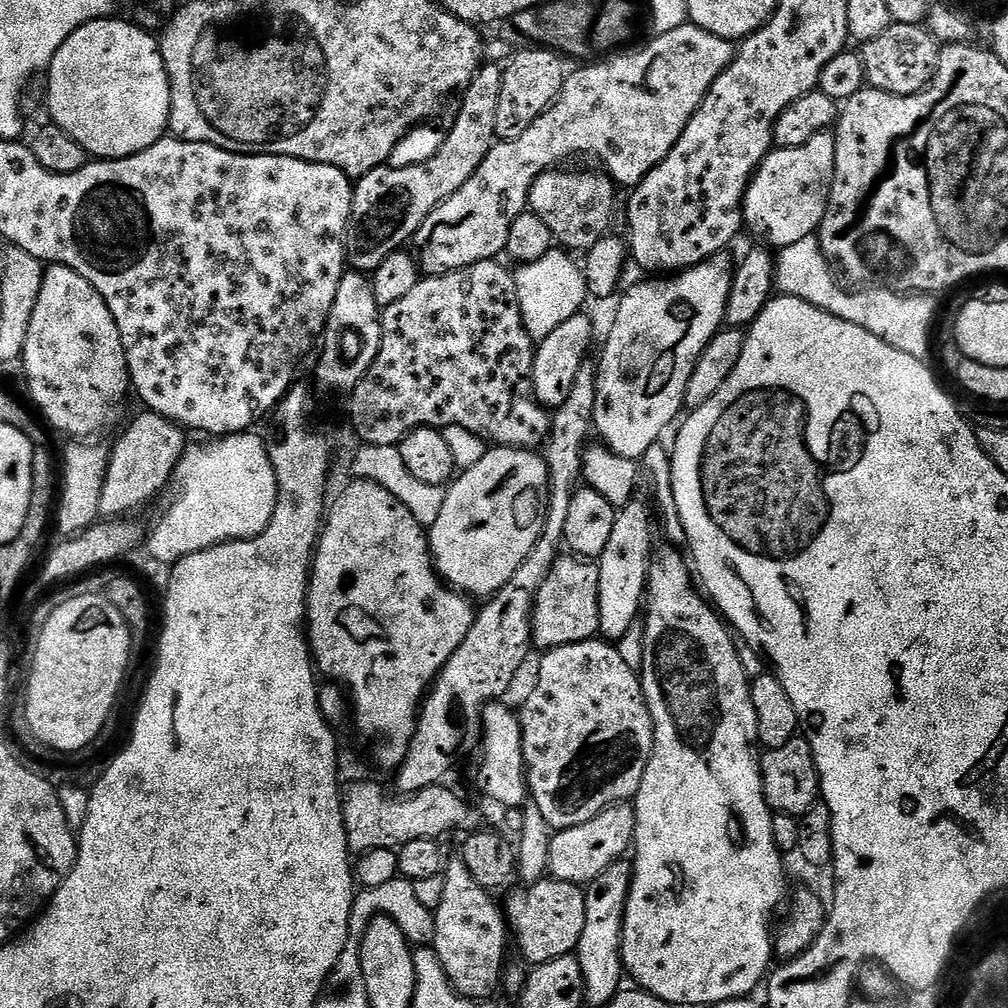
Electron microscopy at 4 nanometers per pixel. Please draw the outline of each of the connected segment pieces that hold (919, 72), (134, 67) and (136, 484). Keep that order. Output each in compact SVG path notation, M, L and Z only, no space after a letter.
M893 23L878 38L863 41L859 49L867 87L877 88L892 96L918 94L934 78L940 61L942 44L923 23Z
M116 19L92 20L74 30L74 34L62 42L46 69L51 123L66 130L66 134L70 134L70 138L96 160L121 160L133 156L165 139L169 131L172 87L157 37L139 28L135 22L128 21L127 24Z
M149 410L142 412L141 416L136 416L129 422L128 429L117 438L116 445L111 445L106 482L102 482L101 517L124 518L132 514L135 508L142 507L147 500L158 495L167 484L169 487L170 481L176 475L176 468L180 465L180 460L184 456L186 447L186 441L184 441L185 429L160 413Z

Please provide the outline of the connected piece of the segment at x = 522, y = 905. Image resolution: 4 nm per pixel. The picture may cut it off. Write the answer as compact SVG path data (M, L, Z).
M545 878L537 881L536 884L520 886L517 889L517 892L508 900L508 910L506 906L506 924L510 929L514 948L516 944L517 950L529 960L529 965L532 966L550 962L559 956L573 955L578 946L578 938L582 938L582 926L586 926L584 888L579 884Z

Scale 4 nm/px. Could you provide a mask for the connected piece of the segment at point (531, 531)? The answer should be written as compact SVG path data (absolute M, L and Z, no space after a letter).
M492 446L487 450L481 460L474 461L465 472L463 469L447 485L438 522L428 532L432 563L440 579L472 598L489 598L510 582L540 538L548 502L547 462L539 451L507 446Z

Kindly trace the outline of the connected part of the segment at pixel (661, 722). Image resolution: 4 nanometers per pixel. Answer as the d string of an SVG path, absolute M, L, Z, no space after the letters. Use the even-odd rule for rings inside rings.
M657 547L650 556L646 603L642 608L644 649L642 650L642 662L638 675L640 685L644 687L644 701L652 715L654 742L652 743L652 757L648 760L642 778L642 786L636 791L634 797L636 810L634 856L636 852L636 860L634 859L632 864L632 885L624 907L620 953L624 959L625 973L629 977L633 976L640 983L637 985L643 991L650 993L651 996L665 1000L669 1006L676 1006L676 1004L713 1006L716 1003L726 1002L727 999L751 997L759 984L761 987L762 981L769 971L768 963L774 960L772 915L775 914L776 907L783 902L784 891L787 890L788 884L784 881L785 857L774 842L774 830L772 829L774 813L769 808L762 790L760 756L758 751L756 752L756 748L758 749L758 714L754 714L752 685L738 658L736 640L720 613L698 591L693 573L690 571L689 561L685 557L684 561L676 553L679 551L675 547L663 547Z

